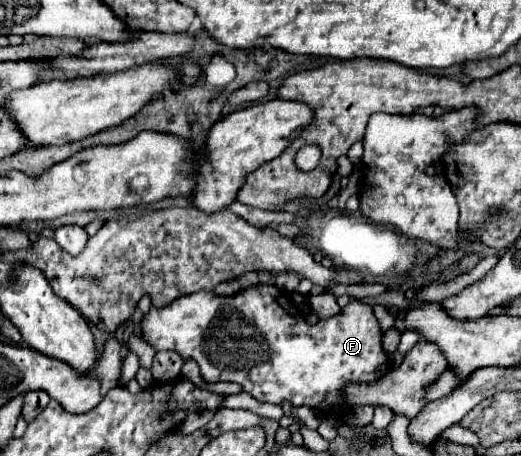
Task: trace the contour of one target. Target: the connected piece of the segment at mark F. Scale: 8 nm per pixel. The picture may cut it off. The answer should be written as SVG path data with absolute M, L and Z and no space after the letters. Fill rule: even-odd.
M253 285L243 289L243 293L235 293L231 297L217 295L213 291L197 291L193 295L176 299L169 307L163 309L151 307L149 313L145 313L141 319L141 337L155 351L167 349L179 353L183 361L191 361L191 359L197 361L201 369L201 377L207 383L217 383L217 381L239 383L243 391L247 391L251 397L255 397L261 403L283 405L283 401L289 401L293 407L311 407L315 411L321 411L323 415L327 415L333 409L335 415L341 413L341 417L349 415L351 419L357 419L357 427L365 427L371 423L375 407L373 405L351 407L345 401L347 385L377 381L389 371L387 367L389 361L381 349L383 331L379 329L379 323L369 305L363 305L361 301L353 299L337 315L319 319L317 323L309 323L309 319L305 319L305 315L291 301L291 295L275 285ZM213 319L215 319L215 329L209 327ZM205 341L213 341L213 345L205 347Z

